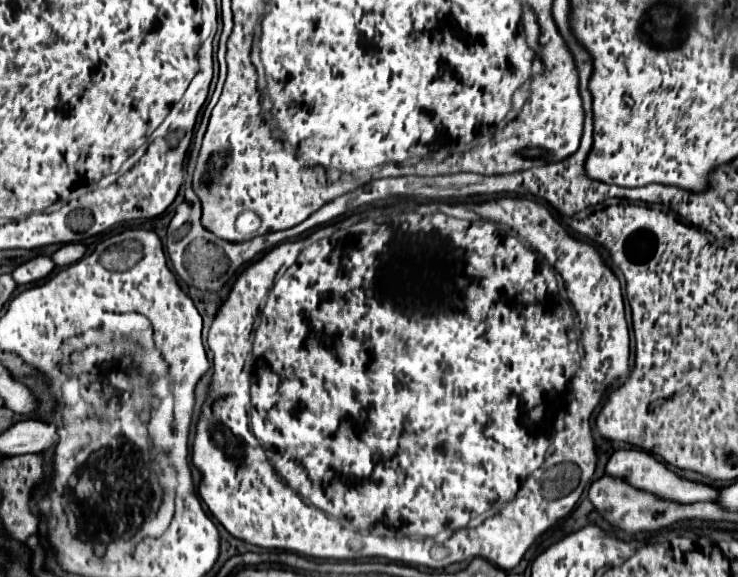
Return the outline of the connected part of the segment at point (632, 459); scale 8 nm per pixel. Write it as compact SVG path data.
M618 449L608 465L606 465L606 473L614 475L614 477L624 477L630 485L650 491L662 499L670 499L670 501L678 501L678 503L696 503L696 501L712 501L718 499L718 487L710 487L704 483L696 483L696 481L688 481L678 477L674 471L670 471L664 463L660 463L658 459L654 459L654 455L640 451L640 449Z

